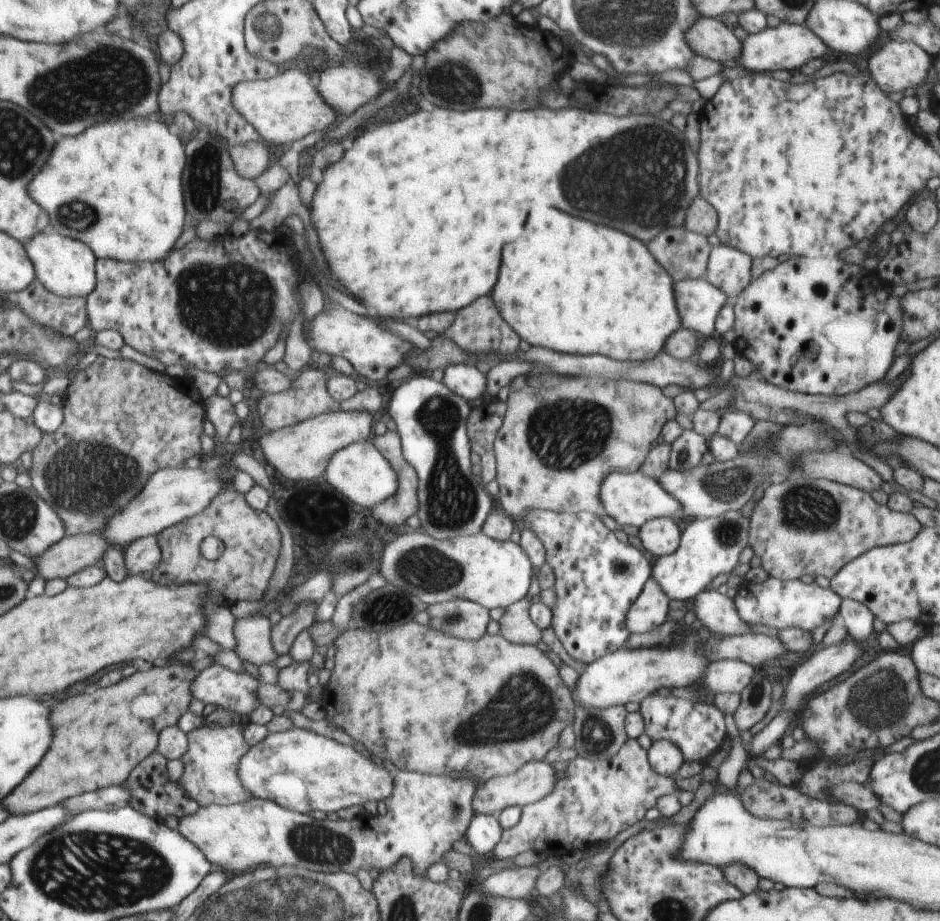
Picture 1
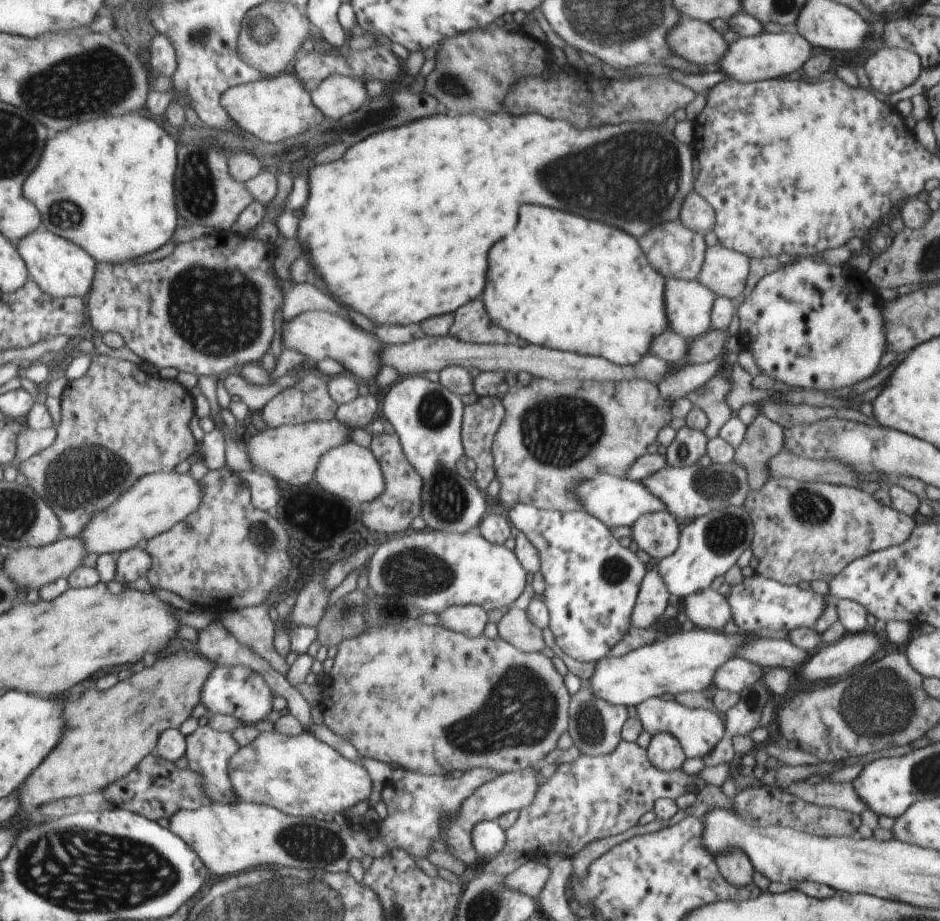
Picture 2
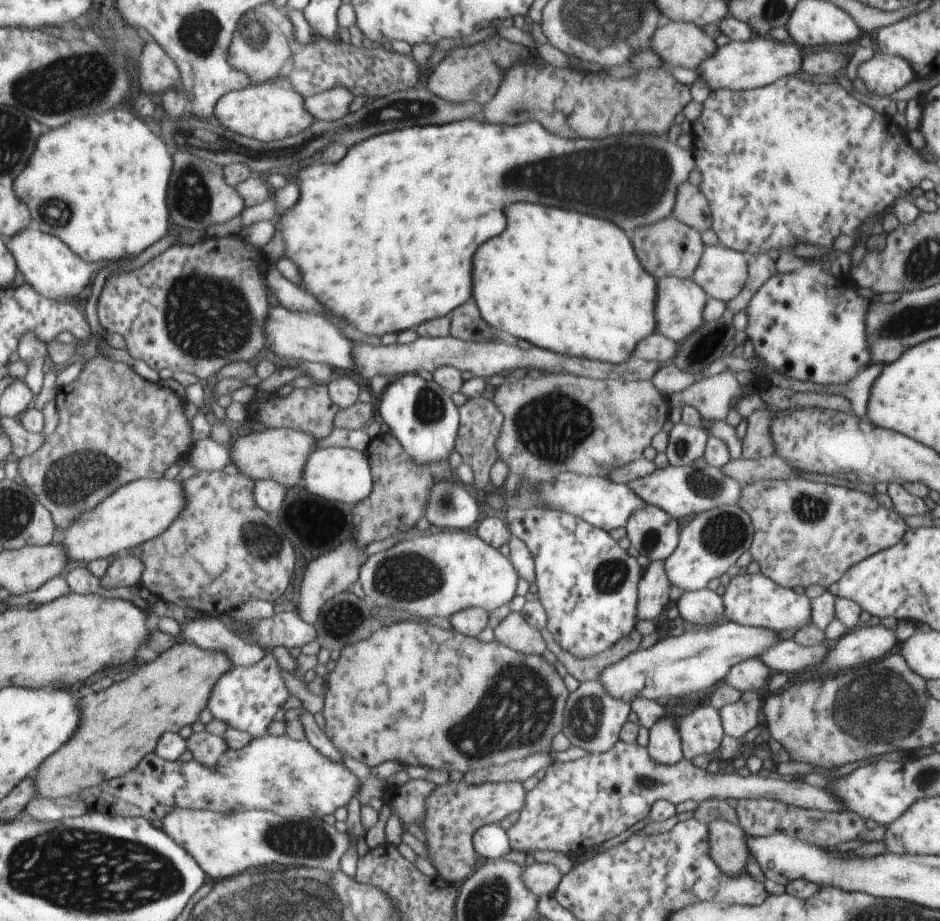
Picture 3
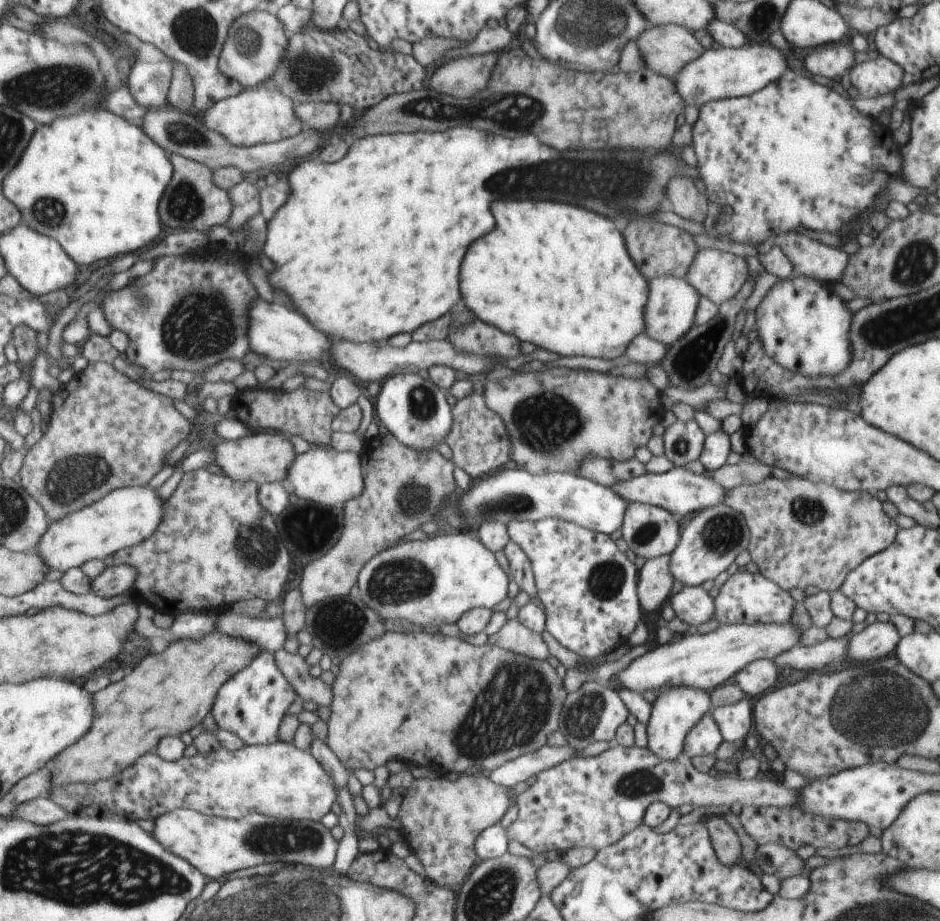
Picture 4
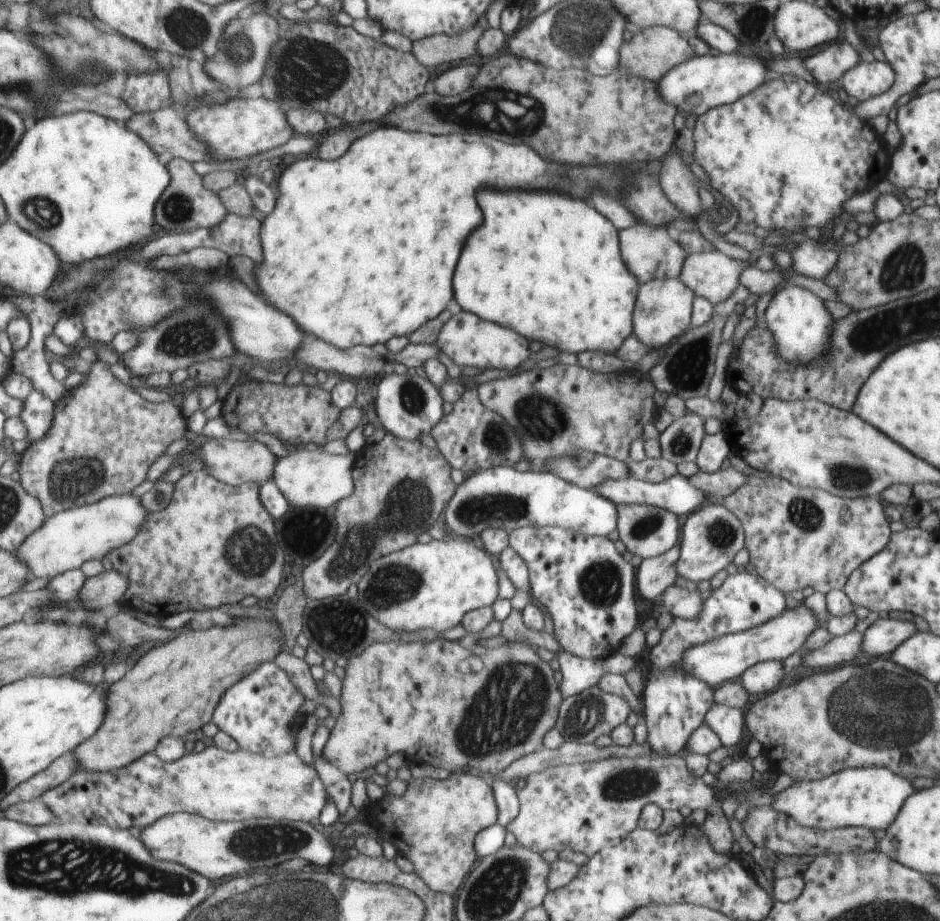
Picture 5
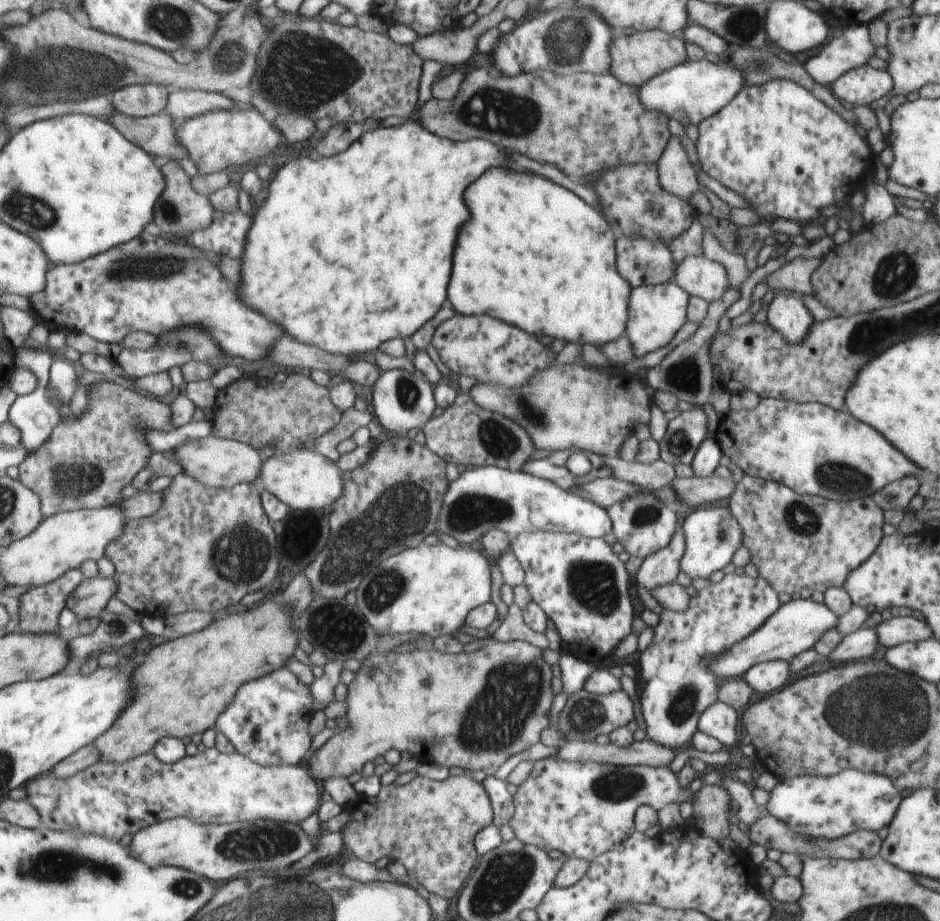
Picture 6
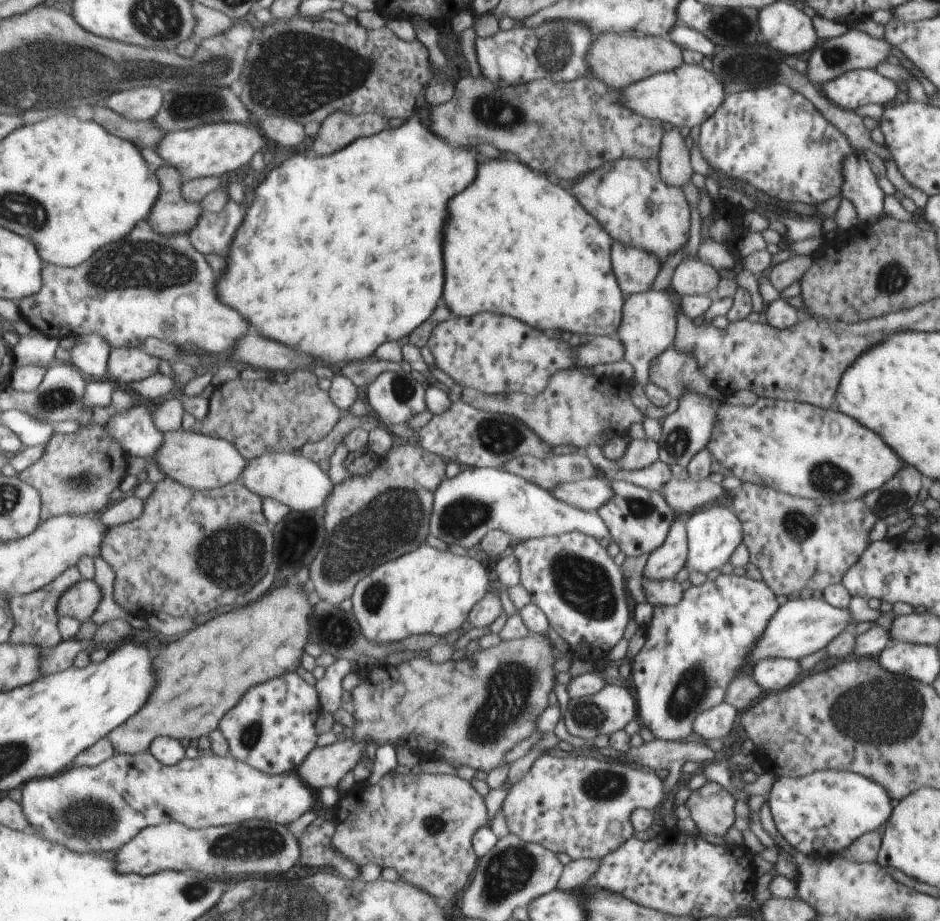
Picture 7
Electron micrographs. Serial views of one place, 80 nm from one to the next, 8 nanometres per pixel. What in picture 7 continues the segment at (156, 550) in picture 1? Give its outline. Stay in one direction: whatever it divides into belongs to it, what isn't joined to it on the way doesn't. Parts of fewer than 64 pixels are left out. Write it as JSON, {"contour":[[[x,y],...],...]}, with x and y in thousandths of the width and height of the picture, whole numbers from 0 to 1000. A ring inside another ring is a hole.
{"contour":[[[87,629],[77,640],[72,640],[60,658],[62,669],[81,671],[85,676],[98,671],[109,650],[106,637],[100,629]]]}

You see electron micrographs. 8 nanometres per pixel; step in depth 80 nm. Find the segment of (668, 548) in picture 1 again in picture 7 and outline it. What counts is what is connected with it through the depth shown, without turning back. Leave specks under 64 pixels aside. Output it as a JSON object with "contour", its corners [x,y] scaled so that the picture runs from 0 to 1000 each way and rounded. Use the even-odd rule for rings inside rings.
{"contour":[[[662,522],[649,523],[649,528],[653,532],[653,541],[649,541],[649,545],[638,549],[635,556],[645,567],[650,586],[655,588],[666,605],[684,603],[688,605],[709,588],[711,578],[718,565],[718,554],[700,533],[691,534],[681,528]]]}

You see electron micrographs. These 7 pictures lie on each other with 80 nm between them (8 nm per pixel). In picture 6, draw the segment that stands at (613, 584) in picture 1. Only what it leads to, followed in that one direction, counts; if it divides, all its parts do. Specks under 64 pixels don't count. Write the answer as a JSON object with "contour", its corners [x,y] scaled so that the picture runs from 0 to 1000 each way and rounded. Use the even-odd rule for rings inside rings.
{"contour":[[[572,575],[564,580],[555,578],[549,584],[543,584],[541,590],[543,597],[557,617],[559,636],[566,653],[589,675],[590,685],[606,706],[647,712],[672,687],[674,656],[670,649],[670,623],[643,584]]]}

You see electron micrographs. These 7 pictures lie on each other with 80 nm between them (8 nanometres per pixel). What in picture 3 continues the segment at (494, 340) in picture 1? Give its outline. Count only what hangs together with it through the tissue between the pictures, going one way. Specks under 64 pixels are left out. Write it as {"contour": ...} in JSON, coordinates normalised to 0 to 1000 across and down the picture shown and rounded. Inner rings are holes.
{"contour":[[[504,324],[487,332],[481,340],[479,364],[491,370],[521,372],[528,368],[527,357],[511,342]]]}

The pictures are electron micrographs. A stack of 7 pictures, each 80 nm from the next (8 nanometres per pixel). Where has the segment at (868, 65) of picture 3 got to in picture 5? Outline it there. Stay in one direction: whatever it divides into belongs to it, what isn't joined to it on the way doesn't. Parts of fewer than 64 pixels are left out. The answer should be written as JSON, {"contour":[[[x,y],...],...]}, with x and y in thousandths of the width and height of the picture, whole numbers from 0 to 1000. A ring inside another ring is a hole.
{"contour":[[[915,66],[902,76],[888,93],[890,102],[906,104],[914,111],[943,101],[951,92],[953,78],[945,67]]]}

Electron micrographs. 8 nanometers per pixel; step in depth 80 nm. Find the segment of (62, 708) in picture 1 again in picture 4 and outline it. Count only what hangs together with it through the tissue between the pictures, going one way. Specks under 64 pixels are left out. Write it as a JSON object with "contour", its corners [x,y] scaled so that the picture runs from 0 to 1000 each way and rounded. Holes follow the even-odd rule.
{"contour":[[[226,686],[213,695],[189,695],[181,699],[174,708],[157,710],[134,736],[113,745],[102,754],[102,762],[106,762],[106,784],[102,784],[102,793],[98,793],[94,801],[87,801],[85,806],[81,806],[81,810],[72,810],[72,813],[66,814],[55,826],[60,827],[60,832],[55,834],[55,857],[60,853],[98,851],[104,847],[119,846],[130,836],[144,830],[153,819],[165,815],[170,801],[191,800],[195,796],[200,796],[224,775],[226,764],[230,760],[234,745],[243,736],[253,732],[257,725],[262,725],[277,708],[272,699],[266,699],[257,693]]]}

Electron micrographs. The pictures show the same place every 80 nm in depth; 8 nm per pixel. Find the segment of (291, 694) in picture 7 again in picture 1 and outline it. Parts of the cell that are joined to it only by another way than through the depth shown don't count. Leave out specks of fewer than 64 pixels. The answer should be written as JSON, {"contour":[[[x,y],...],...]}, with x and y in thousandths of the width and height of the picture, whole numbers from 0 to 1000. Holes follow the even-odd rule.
{"contour":[[[227,721],[206,737],[203,752],[218,765],[233,765],[238,771],[261,779],[277,765],[272,749],[278,742],[267,733],[266,726],[251,730]]]}

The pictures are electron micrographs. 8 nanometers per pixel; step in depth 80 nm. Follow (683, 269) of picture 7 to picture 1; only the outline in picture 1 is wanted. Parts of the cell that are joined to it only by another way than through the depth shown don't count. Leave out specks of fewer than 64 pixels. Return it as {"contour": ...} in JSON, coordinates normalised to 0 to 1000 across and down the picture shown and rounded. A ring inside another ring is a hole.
{"contour":[[[757,267],[749,302],[781,327],[800,305],[800,286],[799,278],[781,268]]]}

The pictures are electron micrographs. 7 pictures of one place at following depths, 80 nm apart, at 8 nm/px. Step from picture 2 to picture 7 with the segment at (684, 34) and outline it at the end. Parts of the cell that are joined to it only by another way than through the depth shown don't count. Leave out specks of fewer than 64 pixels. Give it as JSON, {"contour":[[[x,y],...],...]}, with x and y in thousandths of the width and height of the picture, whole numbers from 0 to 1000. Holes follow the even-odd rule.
{"contour":[[[644,36],[634,40],[626,56],[628,81],[644,93],[664,97],[699,79],[718,76],[728,68],[727,53],[712,40],[668,39],[664,36]]]}

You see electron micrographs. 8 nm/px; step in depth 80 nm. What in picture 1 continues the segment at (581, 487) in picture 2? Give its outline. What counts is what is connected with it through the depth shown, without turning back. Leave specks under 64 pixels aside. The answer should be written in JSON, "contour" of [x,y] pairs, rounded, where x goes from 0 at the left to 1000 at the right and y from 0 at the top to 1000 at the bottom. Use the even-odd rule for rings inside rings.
{"contour":[[[679,511],[647,514],[639,523],[637,542],[644,558],[653,562],[659,571],[681,573],[687,566],[693,566],[695,562],[715,561],[720,565],[728,560],[724,546],[717,541],[717,535],[714,531],[707,533],[705,530],[701,527],[701,519],[691,519]]]}

